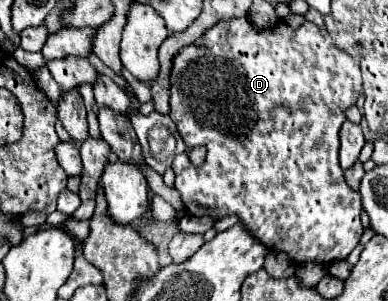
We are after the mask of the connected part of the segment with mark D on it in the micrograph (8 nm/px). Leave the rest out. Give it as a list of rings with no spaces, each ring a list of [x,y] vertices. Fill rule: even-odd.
[[[249,16],[241,18],[231,18],[231,20],[221,20],[195,42],[185,46],[181,52],[173,56],[173,66],[171,66],[171,120],[177,124],[177,130],[187,146],[187,150],[173,160],[173,172],[175,172],[175,188],[181,194],[181,200],[185,204],[185,210],[189,216],[209,216],[213,220],[221,220],[225,216],[237,216],[239,222],[247,228],[247,232],[257,238],[263,246],[269,250],[283,250],[289,254],[291,260],[295,262],[307,262],[315,260],[321,264],[331,264],[333,260],[345,260],[351,250],[359,244],[359,238],[363,234],[361,226],[361,196],[357,190],[353,190],[343,176],[343,170],[339,166],[339,130],[341,124],[347,120],[345,110],[355,106],[359,94],[361,94],[361,70],[359,64],[345,52],[337,50],[333,46],[331,36],[327,34],[325,28],[319,28],[311,22],[303,22],[299,28],[291,28],[285,20],[279,20],[273,28],[259,30]],[[197,146],[207,146],[207,156],[201,166],[191,164],[189,152]]]

